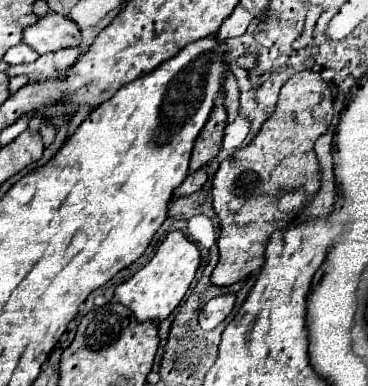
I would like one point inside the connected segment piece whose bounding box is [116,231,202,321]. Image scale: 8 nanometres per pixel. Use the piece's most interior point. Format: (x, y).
(154, 292)

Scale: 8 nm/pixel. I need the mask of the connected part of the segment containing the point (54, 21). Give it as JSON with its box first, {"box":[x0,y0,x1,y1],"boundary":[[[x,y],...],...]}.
{"box":[24,13,80,55],"boundary":[[[48,13],[38,19],[38,23],[26,27],[24,43],[30,45],[38,55],[54,53],[68,47],[80,45],[80,29],[78,25],[58,13]]]}

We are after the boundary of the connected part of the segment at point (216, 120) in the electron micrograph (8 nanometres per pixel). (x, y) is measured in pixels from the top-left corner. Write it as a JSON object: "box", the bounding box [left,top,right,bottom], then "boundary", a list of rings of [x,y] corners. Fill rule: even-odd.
{"box":[190,103,226,171],"boundary":[[[218,103],[206,121],[206,127],[202,127],[202,131],[194,143],[190,171],[202,169],[210,159],[214,159],[218,155],[222,137],[224,137],[224,127],[226,127],[226,109],[222,103]]]}

